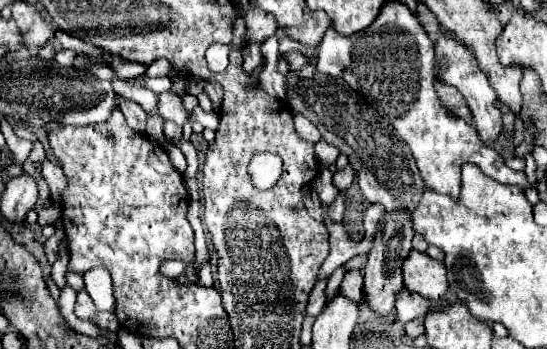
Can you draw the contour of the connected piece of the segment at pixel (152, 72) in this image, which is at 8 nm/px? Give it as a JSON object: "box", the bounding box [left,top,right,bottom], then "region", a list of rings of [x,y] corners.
{"box":[146,58,171,77],"region":[[[158,58],[147,69],[146,75],[149,77],[168,76],[171,71],[171,65],[165,58]]]}

